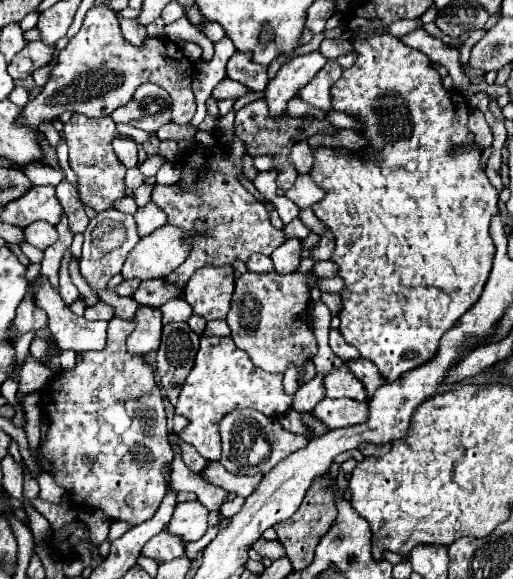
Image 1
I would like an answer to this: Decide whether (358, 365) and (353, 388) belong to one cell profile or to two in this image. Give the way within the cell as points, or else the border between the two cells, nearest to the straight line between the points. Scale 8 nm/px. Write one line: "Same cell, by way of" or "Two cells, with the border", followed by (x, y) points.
Two cells, with the border (344, 365), (346, 365), (346, 367), (359, 380), (361, 380), (361, 382), (363, 382), (365, 388), (367, 389), (369, 398)

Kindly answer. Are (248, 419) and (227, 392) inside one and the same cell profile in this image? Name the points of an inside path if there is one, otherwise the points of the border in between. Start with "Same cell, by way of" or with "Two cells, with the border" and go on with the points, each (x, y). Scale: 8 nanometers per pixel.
Two cells, with the border (220, 461), (222, 444), (219, 434), (219, 422), (226, 413), (243, 407), (252, 408), (253, 410), (263, 412), (267, 416), (278, 418)

